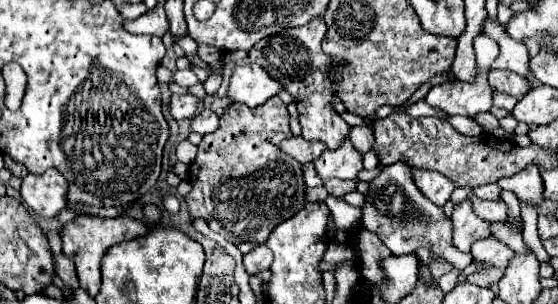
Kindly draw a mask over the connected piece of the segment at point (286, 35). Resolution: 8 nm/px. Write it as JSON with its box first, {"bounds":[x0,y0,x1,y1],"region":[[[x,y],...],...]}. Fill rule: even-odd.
{"bounds":[248,21,350,149],"region":[[[312,21],[304,27],[296,29],[284,29],[276,35],[270,35],[256,43],[248,51],[250,63],[258,63],[272,75],[272,79],[280,81],[284,89],[292,95],[296,109],[298,109],[298,121],[302,125],[302,137],[308,141],[322,141],[328,149],[340,147],[342,139],[348,135],[350,125],[336,113],[332,105],[332,97],[336,91],[336,85],[330,77],[332,61],[322,51],[322,39],[326,35],[324,21]]]}

